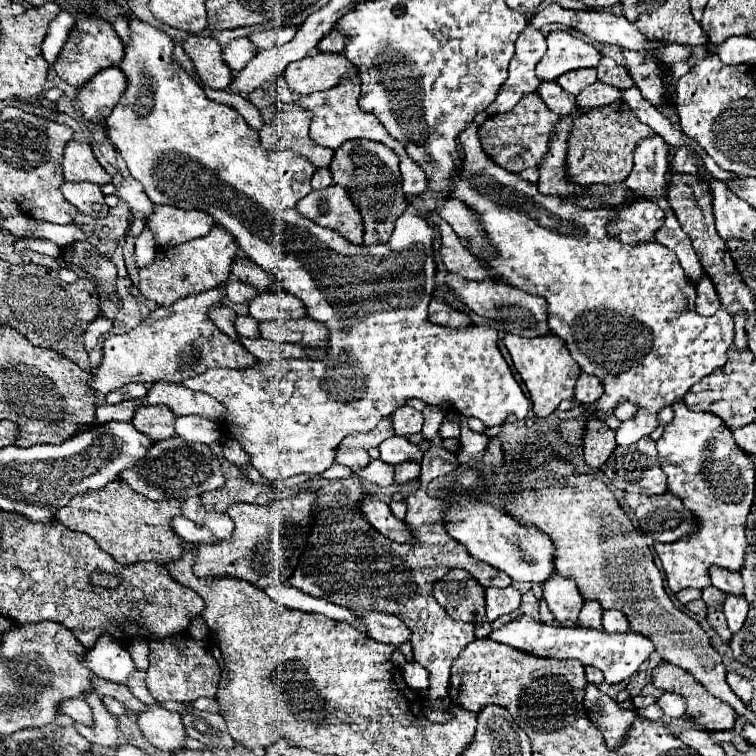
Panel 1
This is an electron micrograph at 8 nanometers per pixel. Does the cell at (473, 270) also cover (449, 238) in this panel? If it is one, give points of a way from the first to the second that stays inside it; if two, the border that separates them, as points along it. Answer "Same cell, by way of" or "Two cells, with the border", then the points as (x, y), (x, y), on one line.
Same cell, by way of (463, 257)

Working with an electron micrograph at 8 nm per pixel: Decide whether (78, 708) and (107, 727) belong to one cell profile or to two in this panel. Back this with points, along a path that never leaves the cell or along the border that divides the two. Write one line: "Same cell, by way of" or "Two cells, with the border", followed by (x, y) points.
Two cells, with the border (74, 723), (80, 722), (84, 726), (93, 725), (93, 712), (91, 712), (91, 707), (83, 700), (83, 697)

